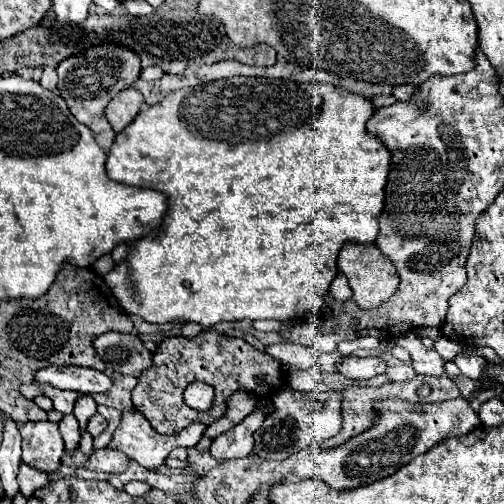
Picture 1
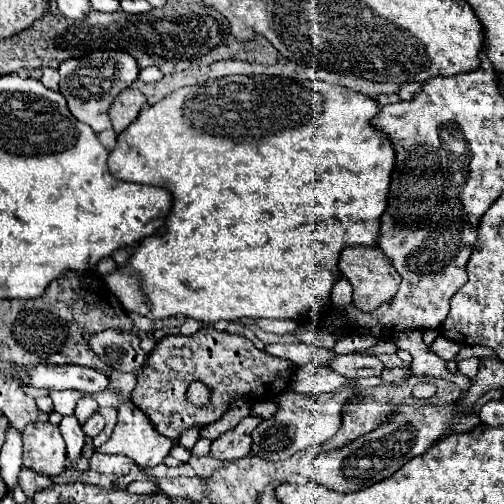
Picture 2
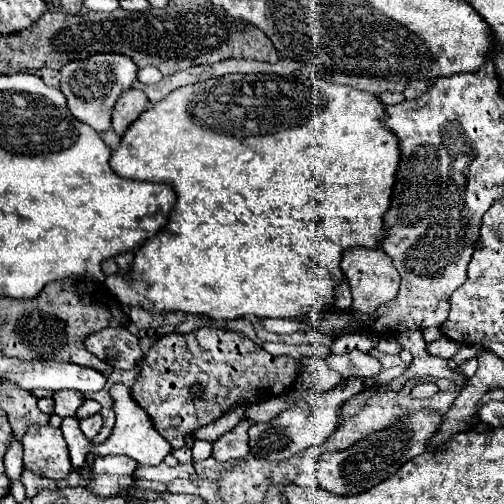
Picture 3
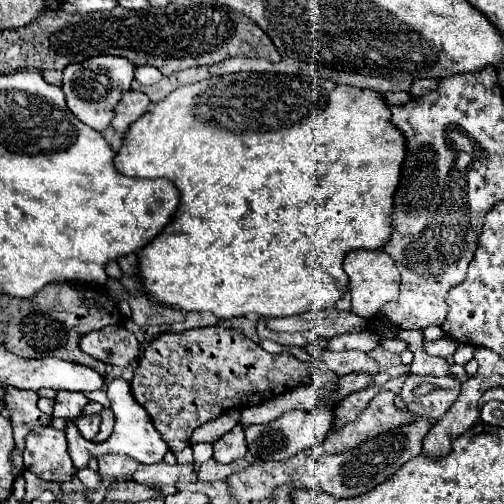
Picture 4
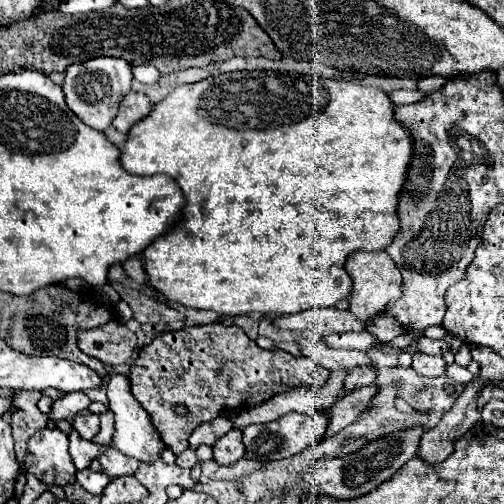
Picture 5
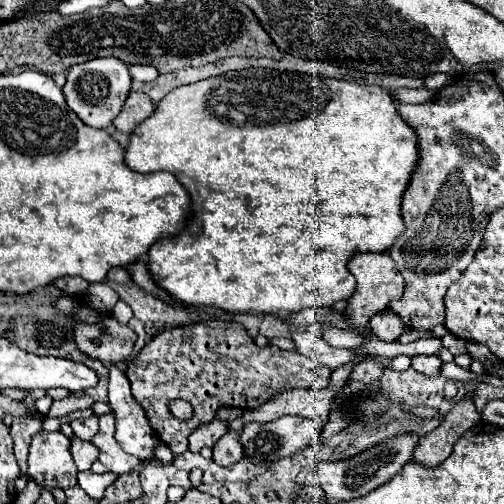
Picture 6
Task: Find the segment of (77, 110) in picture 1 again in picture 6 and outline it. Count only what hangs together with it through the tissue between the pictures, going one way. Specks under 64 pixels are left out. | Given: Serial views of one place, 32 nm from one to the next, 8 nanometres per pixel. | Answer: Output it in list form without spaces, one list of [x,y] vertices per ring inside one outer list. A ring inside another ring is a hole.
[[[104,58],[104,60],[90,60],[84,64],[76,64],[68,72],[66,84],[64,84],[64,96],[66,104],[78,114],[78,118],[92,126],[92,128],[108,128],[112,120],[118,116],[118,112],[124,106],[124,100],[130,92],[130,74],[128,66],[122,60],[116,58]]]

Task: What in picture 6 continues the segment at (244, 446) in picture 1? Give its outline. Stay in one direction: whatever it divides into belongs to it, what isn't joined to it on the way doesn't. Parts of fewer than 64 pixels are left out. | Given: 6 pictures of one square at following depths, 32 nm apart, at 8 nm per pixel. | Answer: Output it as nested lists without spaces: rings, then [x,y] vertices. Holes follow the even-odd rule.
[[[226,432],[212,450],[214,450],[214,462],[220,466],[236,464],[242,458],[242,448],[236,432]]]

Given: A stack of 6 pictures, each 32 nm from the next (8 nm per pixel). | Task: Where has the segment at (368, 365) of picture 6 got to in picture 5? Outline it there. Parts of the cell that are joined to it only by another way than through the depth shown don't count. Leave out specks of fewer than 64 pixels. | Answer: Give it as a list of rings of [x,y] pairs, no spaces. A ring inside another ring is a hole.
[[[360,366],[360,368],[352,368],[352,372],[346,376],[346,384],[344,384],[344,392],[350,392],[354,388],[360,386],[368,386],[374,384],[378,376],[378,370],[372,366]]]

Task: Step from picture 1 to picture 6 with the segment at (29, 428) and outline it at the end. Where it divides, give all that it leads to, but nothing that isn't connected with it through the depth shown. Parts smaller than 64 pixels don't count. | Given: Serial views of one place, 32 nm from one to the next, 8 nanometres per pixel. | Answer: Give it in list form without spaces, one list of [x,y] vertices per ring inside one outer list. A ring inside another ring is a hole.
[[[38,432],[30,444],[28,472],[46,490],[78,484],[78,468],[70,454],[70,440],[62,432]]]

